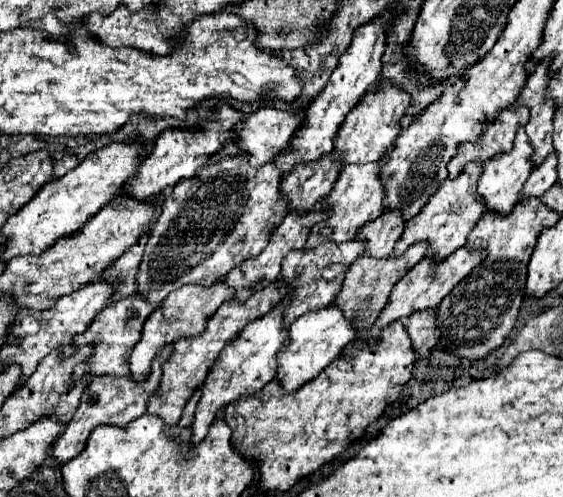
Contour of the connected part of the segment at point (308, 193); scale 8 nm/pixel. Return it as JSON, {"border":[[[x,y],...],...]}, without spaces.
{"border":[[[334,151],[310,163],[298,163],[282,181],[282,191],[290,193],[290,199],[294,199],[290,211],[298,211],[298,207],[314,207],[314,203],[326,199],[340,169],[342,165],[334,159]]]}

